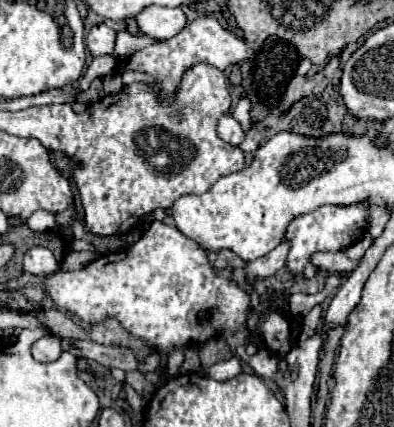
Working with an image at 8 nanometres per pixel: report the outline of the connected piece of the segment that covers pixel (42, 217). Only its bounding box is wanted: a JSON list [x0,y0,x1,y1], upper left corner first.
[26,209,56,233]

